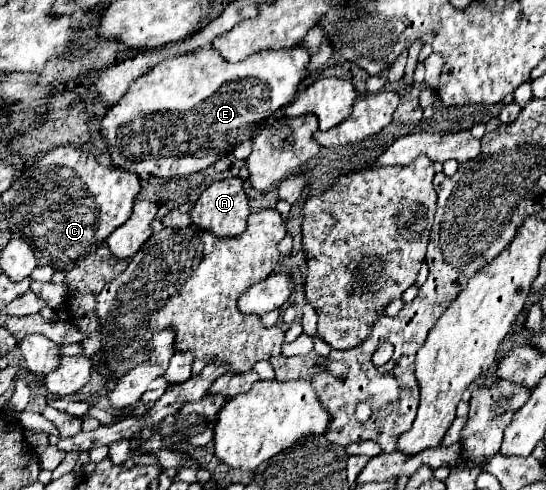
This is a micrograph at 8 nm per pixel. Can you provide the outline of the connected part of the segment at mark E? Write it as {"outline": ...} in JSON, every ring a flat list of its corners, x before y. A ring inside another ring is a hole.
{"outline":[[301,45,291,49,263,49,237,63,227,63,219,53,215,53,215,49,203,47,155,65,147,75,131,85,121,101,109,107,101,121,101,133,107,141,113,163,125,171,139,173,139,177,189,175,209,167,219,157,231,153,239,143,251,139,263,125,263,119,295,99,301,81,309,73,309,61,311,53]]}

